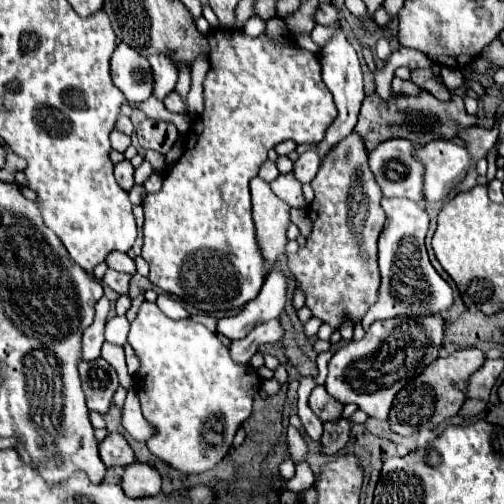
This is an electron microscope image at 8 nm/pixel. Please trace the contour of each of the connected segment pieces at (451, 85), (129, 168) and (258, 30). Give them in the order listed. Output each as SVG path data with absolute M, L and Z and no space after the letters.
M448 67L441 68L441 77L444 85L449 91L460 87L464 82L464 77L460 69L449 69Z
M121 161L121 163L117 163L115 165L115 179L117 179L117 183L125 189L125 191L129 191L131 187L133 187L133 165L129 163L129 161Z
M253 15L253 17L251 17L247 23L245 23L243 31L245 31L247 35L251 35L251 37L259 37L261 33L265 33L265 21L263 21L261 17Z

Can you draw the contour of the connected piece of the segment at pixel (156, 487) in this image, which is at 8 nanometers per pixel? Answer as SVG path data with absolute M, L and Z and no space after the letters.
M133 463L123 469L121 487L129 497L153 497L161 493L161 475L145 463Z

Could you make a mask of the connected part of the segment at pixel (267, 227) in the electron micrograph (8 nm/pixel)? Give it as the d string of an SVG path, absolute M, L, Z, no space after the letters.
M255 177L251 181L251 209L261 255L267 263L275 263L285 255L289 205L271 191L267 181Z

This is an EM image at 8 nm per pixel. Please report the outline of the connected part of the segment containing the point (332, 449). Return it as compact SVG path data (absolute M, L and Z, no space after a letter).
M345 417L325 423L323 437L321 437L321 453L325 455L339 453L349 441L349 431L351 431L351 421Z

